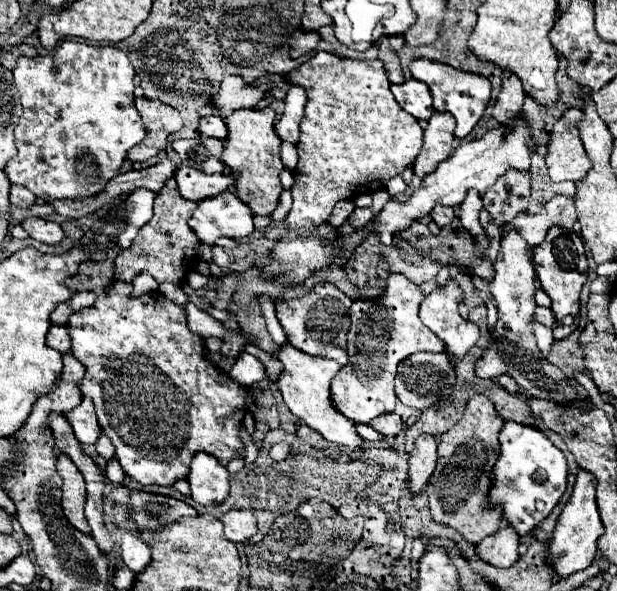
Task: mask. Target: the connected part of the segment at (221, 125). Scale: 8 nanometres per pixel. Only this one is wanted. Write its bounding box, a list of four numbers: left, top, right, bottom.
[199,116,227,140]

